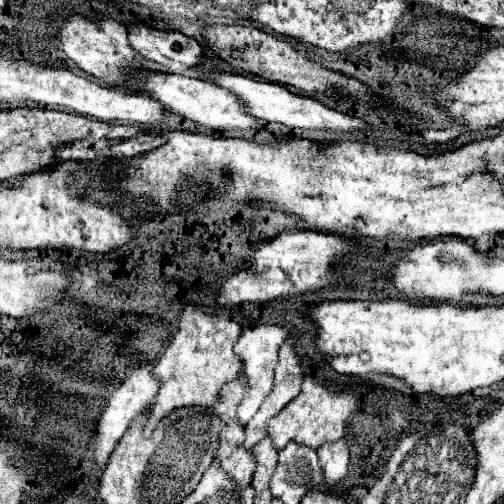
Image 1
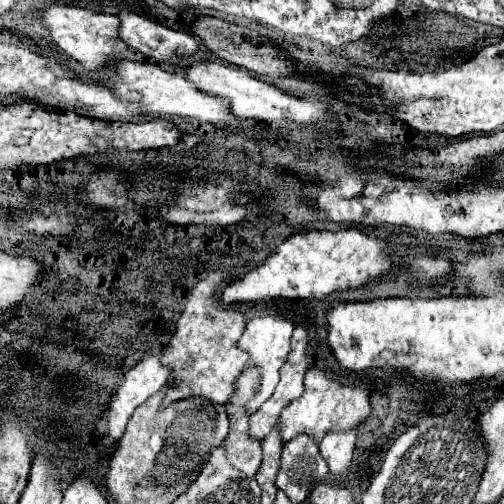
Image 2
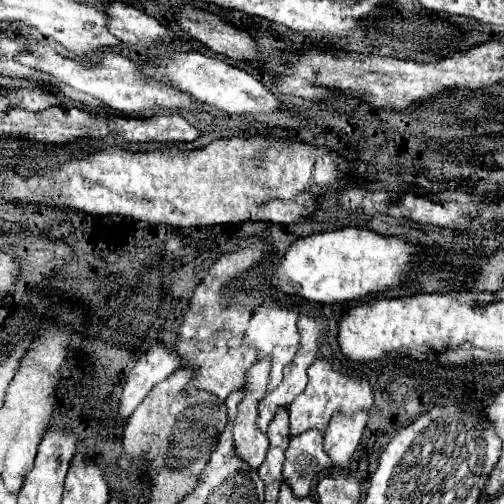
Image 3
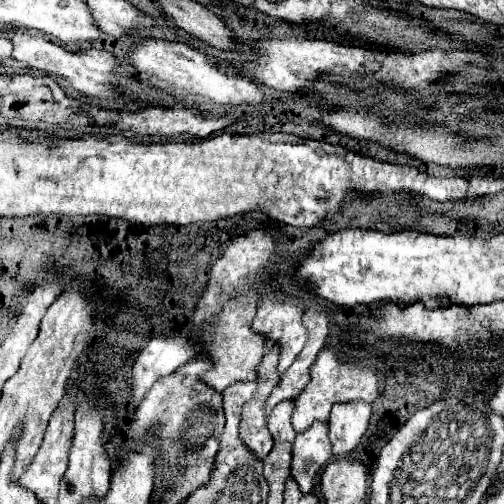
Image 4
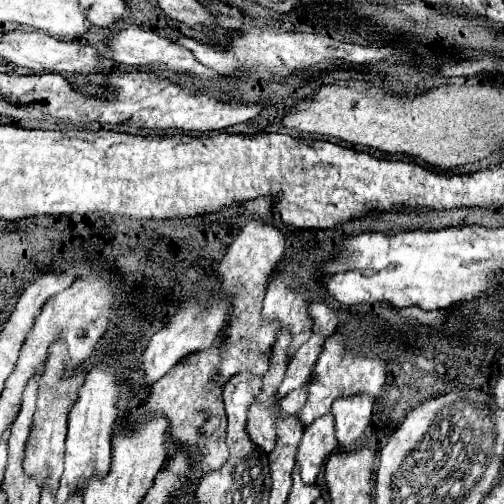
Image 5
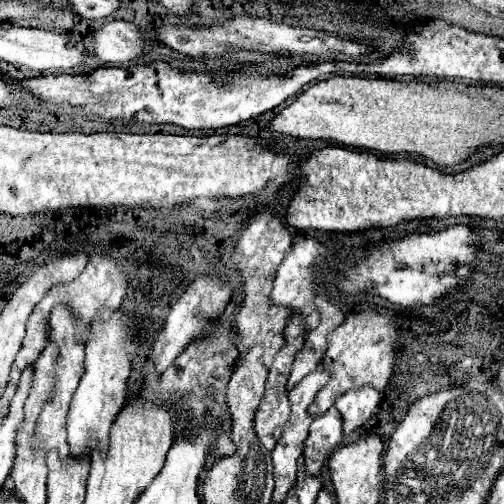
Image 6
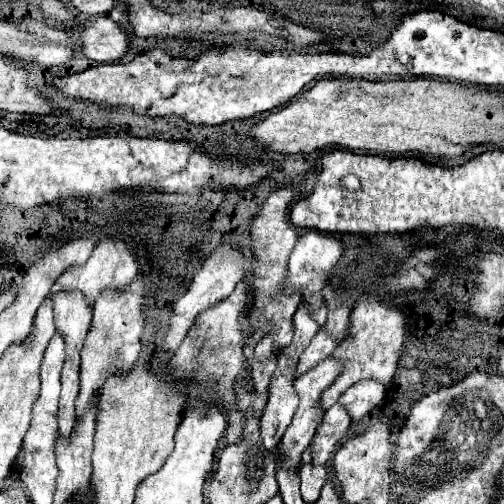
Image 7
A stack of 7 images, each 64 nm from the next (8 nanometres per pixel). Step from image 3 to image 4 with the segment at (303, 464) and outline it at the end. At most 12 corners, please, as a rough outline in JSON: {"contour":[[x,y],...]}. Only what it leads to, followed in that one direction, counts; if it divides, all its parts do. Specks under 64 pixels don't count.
{"contour":[[316,420],[292,448],[292,476],[310,492],[334,460],[328,422]]}

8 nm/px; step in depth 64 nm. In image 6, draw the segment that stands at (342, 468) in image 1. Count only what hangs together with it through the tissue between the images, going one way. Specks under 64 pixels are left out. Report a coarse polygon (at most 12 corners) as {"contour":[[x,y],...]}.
{"contour":[[374,386],[338,396],[334,406],[350,434],[370,420],[382,392]]}

